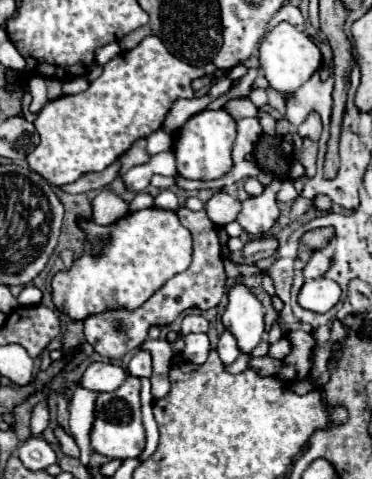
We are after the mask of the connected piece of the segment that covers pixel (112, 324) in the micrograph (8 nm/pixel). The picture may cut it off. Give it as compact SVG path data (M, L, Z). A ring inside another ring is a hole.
M180 207L176 211L176 215L178 215L180 223L194 237L194 253L192 253L190 267L186 271L176 273L174 277L170 277L144 305L140 305L134 311L120 307L120 309L108 309L108 311L102 311L98 315L90 315L90 317L84 319L86 341L102 357L120 359L128 351L138 349L148 339L148 329L152 325L164 327L164 325L170 325L186 309L212 309L212 307L216 307L220 303L220 299L222 299L222 295L226 291L224 289L226 275L224 275L224 265L222 265L222 249L220 249L218 229L208 219L206 209L190 211L186 207Z

